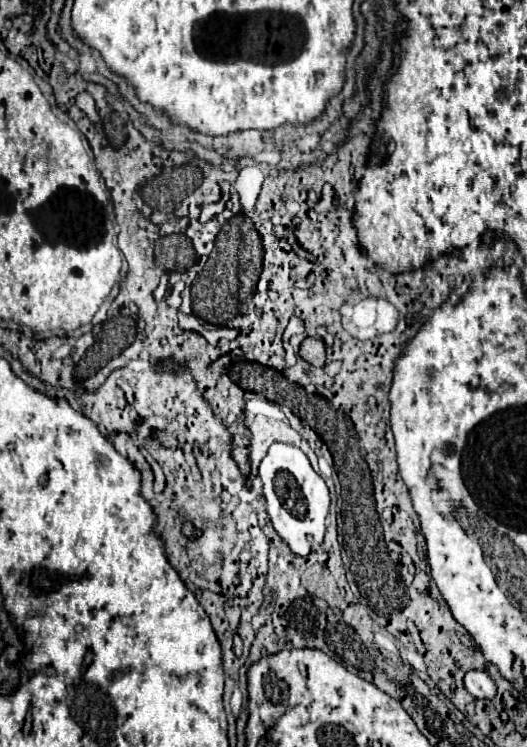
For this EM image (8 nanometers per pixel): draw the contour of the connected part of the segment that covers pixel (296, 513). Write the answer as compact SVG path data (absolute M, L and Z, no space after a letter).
M273 444L259 466L259 476L263 480L263 496L267 500L267 512L273 522L275 532L283 542L295 552L295 556L309 556L315 546L323 544L325 538L325 518L329 516L329 490L325 480L311 468L307 456L289 444Z

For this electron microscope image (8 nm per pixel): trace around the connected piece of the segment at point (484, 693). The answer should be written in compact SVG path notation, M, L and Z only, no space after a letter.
M471 670L465 674L465 688L475 698L495 698L497 686L487 670Z

